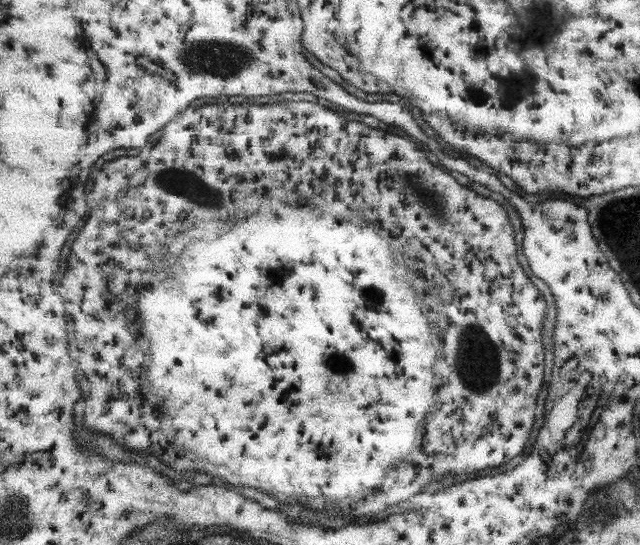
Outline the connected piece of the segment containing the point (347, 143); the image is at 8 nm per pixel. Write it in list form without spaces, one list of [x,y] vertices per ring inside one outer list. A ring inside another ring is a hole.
[[[287,101],[287,103],[275,103],[275,105],[237,105],[237,107],[223,107],[223,105],[207,105],[207,107],[201,107],[201,109],[197,109],[197,111],[195,111],[195,113],[193,113],[193,115],[191,115],[191,117],[189,117],[189,119],[187,119],[187,117],[183,117],[183,119],[179,119],[179,121],[171,121],[171,123],[169,123],[169,125],[167,125],[167,127],[165,127],[165,129],[163,129],[163,137],[161,137],[161,143],[159,143],[159,145],[155,145],[155,147],[153,147],[153,149],[145,149],[145,151],[143,151],[143,153],[139,153],[139,155],[123,155],[123,157],[117,157],[117,159],[111,159],[111,161],[105,161],[105,159],[101,159],[101,161],[99,161],[99,163],[97,163],[97,169],[95,169],[95,171],[93,171],[93,177],[95,177],[95,183],[93,183],[93,189],[95,189],[95,191],[97,191],[97,193],[93,193],[93,195],[97,195],[97,197],[93,197],[93,199],[95,199],[95,201],[99,201],[99,203],[97,203],[97,205],[95,205],[95,209],[93,209],[93,215],[91,215],[91,217],[89,217],[89,223],[87,223],[87,227],[85,227],[85,231],[83,231],[83,233],[81,233],[81,235],[79,235],[79,239],[77,239],[77,241],[75,241],[75,245],[73,245],[73,255],[71,255],[71,261],[69,261],[69,269],[67,269],[67,273],[65,273],[65,279],[63,279],[63,297],[65,297],[65,299],[69,299],[69,301],[67,301],[67,305],[69,305],[69,313],[71,313],[71,309],[73,309],[73,307],[77,307],[77,313],[75,313],[75,311],[73,311],[73,319],[75,319],[75,323],[77,323],[77,325],[81,325],[81,327],[83,327],[83,329],[81,329],[81,331],[95,331],[95,333],[71,333],[71,339],[69,339],[69,341],[73,341],[73,357],[77,357],[77,361],[81,361],[81,369],[83,369],[83,371],[85,371],[85,375],[87,375],[87,377],[89,377],[89,381],[91,381],[91,383],[93,383],[93,393],[91,393],[91,395],[89,395],[89,399],[87,399],[87,421],[85,421],[85,423],[87,423],[87,427],[91,427],[91,429],[95,429],[95,431],[101,431],[101,433],[107,433],[107,435],[111,435],[111,437],[113,437],[113,439],[115,439],[115,441],[119,441],[119,445],[121,445],[121,441],[125,441],[125,447],[129,447],[129,449],[131,449],[131,451],[141,451],[141,453],[151,453],[151,449],[155,449],[155,455],[157,455],[157,457],[161,457],[161,459],[163,459],[163,461],[165,461],[165,463],[169,463],[169,465],[173,465],[173,467],[175,467],[175,469],[177,469],[177,471],[203,471],[203,473],[211,473],[211,475],[215,475],[215,477],[221,477],[221,479],[225,479],[225,481],[229,481],[229,483],[235,483],[235,485],[243,485],[243,487],[255,487],[255,489],[259,489],[259,491],[261,491],[261,489],[263,489],[263,491],[265,491],[265,493],[269,493],[269,495],[271,495],[271,497],[275,497],[275,499],[277,499],[277,497],[281,497],[281,501],[283,501],[283,503],[295,503],[295,491],[297,491],[297,501],[299,501],[299,503],[303,503],[303,505],[307,505],[307,507],[309,507],[309,509],[325,509],[325,505],[327,505],[327,509],[331,509],[331,511],[333,511],[333,513],[349,513],[349,515],[369,515],[369,513],[371,513],[371,509],[373,509],[373,513],[379,513],[379,511],[383,511],[383,509],[385,509],[385,507],[387,507],[387,505],[397,505],[397,503],[401,503],[401,501],[403,501],[403,499],[405,499],[405,495],[403,495],[403,493],[407,493],[407,495],[413,495],[413,493],[419,493],[419,491],[421,491],[421,489],[423,489],[423,487],[425,487],[425,485],[429,485],[429,483],[431,483],[431,481],[435,481],[435,479],[441,479],[441,477],[443,477],[443,475],[447,475],[447,473],[473,473],[473,471],[479,471],[479,469],[487,469],[487,467],[499,467],[499,465],[503,465],[503,463],[507,463],[507,461],[511,461],[511,457],[517,457],[517,455],[519,455],[519,453],[523,453],[523,449],[525,449],[525,445],[527,445],[527,439],[529,439],[529,433],[531,433],[531,429],[533,429],[533,425],[535,425],[535,417],[537,417],[537,411],[535,411],[535,409],[537,409],[537,397],[539,397],[539,393],[541,393],[541,387],[543,387],[543,383],[545,383],[545,347],[543,347],[543,331],[541,331],[541,323],[543,323],[543,319],[545,319],[545,311],[547,311],[547,301],[545,301],[545,299],[543,299],[543,295],[541,295],[541,293],[539,293],[539,289],[537,289],[537,287],[535,287],[535,285],[533,285],[533,281],[531,281],[531,279],[529,279],[529,277],[527,277],[527,273],[525,273],[525,271],[523,271],[523,267],[521,267],[521,265],[519,265],[519,261],[517,261],[517,249],[519,249],[519,247],[517,247],[517,243],[515,243],[515,231],[513,231],[513,227],[511,227],[511,221],[509,221],[509,217],[507,217],[507,211],[505,211],[505,209],[503,209],[503,207],[501,207],[501,205],[499,205],[499,203],[495,203],[495,201],[491,201],[491,199],[485,199],[485,197],[481,197],[481,195],[477,195],[477,193],[475,193],[475,191],[471,191],[471,189],[469,189],[469,187],[463,187],[463,185],[461,185],[461,183],[457,183],[457,179],[455,179],[455,177],[451,177],[451,175],[449,175],[449,173],[445,173],[445,171],[443,171],[443,169],[439,169],[439,167],[437,167],[437,169],[435,169],[435,165],[433,165],[433,163],[431,163],[431,161],[429,161],[429,159],[427,159],[427,157],[425,157],[425,155],[423,155],[423,153],[421,153],[421,151],[419,151],[419,149],[417,149],[417,147],[415,147],[415,143],[413,143],[413,141],[407,141],[407,139],[401,139],[401,137],[397,137],[397,135],[393,135],[393,133],[387,133],[387,131],[379,131],[379,129],[373,129],[373,127],[367,127],[367,125],[363,125],[363,123],[359,123],[359,121],[349,121],[349,119],[345,119],[345,117],[343,117],[343,115],[339,115],[339,113],[335,113],[335,111],[331,111],[331,109],[327,109],[327,107],[323,107],[323,105],[319,105],[319,103],[309,103],[309,101],[299,101],[299,103],[297,103],[297,101]],[[263,195],[265,195],[265,199],[263,199],[263,207],[261,207],[261,213],[257,213],[257,215],[251,215],[251,213],[255,213],[255,209],[257,209],[257,201],[259,201],[259,199],[261,199],[261,197],[263,197]],[[201,229],[205,229],[205,231],[207,231],[207,239],[209,239],[209,237],[211,237],[211,239],[215,239],[215,237],[219,237],[219,235],[223,235],[223,233],[225,233],[225,235],[223,235],[223,237],[219,237],[219,239],[215,239],[215,241],[211,241],[211,243],[199,243],[199,241],[197,241],[197,245],[189,245],[189,247],[187,247],[187,251],[185,251],[185,253],[183,253],[183,257],[181,257],[181,259],[183,259],[183,261],[185,261],[185,271],[187,271],[187,275],[185,275],[185,279],[179,279],[179,277],[171,277],[171,275],[173,275],[173,273],[175,273],[175,263],[177,263],[177,261],[179,261],[179,253],[181,253],[181,249],[183,249],[183,247],[185,247],[185,245],[179,245],[179,239],[183,239],[183,237],[185,237],[185,231],[191,231],[191,235],[193,235],[193,233],[195,233],[195,231],[201,231]],[[393,249],[395,249],[395,251],[399,251],[399,253],[401,253],[401,257],[403,257],[403,259],[405,259],[405,261],[407,261],[407,267],[411,267],[411,269],[413,269],[413,271],[421,271],[421,279],[423,279],[423,291],[421,291],[421,299],[419,299],[419,305],[421,305],[421,307],[419,307],[419,305],[415,305],[415,303],[417,303],[417,297],[415,297],[415,289],[413,289],[413,285],[411,285],[411,281],[409,281],[409,279],[407,279],[407,269],[405,269],[405,267],[403,267],[403,265],[401,265],[401,261],[397,261],[397,259],[395,259],[395,257],[393,257]],[[159,271],[161,271],[161,273],[165,273],[165,271],[167,271],[167,273],[165,273],[165,279],[167,279],[167,277],[171,277],[171,279],[169,279],[169,281],[165,281],[165,283],[163,283],[163,285],[161,285],[161,287],[157,287],[157,289],[153,289],[153,291],[151,291],[151,293],[145,293],[145,295],[143,295],[143,291],[147,291],[147,287],[149,287],[149,285],[151,285],[151,283],[153,283],[153,279],[155,279],[155,273],[157,273],[157,275],[161,275],[161,273],[159,273]],[[141,339],[145,339],[145,341],[151,341],[151,347],[149,347],[149,351],[151,351],[151,355],[153,355],[153,357],[157,357],[157,359],[153,359],[153,365],[151,365],[151,367],[149,367],[149,369],[147,369],[147,373],[149,373],[149,375],[147,375],[147,377],[145,377],[145,375],[143,375],[143,363],[149,363],[149,353],[147,353],[147,349],[145,349],[145,347],[143,347],[143,351],[141,351],[141,345],[143,345],[143,343],[141,343]],[[435,343],[439,343],[439,345],[445,345],[445,371],[447,371],[447,373],[445,373],[445,383],[443,383],[443,387],[445,387],[445,403],[443,403],[443,407],[441,407],[441,409],[437,409],[437,407],[435,407],[435,405],[433,405],[433,403],[435,403],[435,395],[437,395],[437,389],[435,389],[435,385],[433,385],[433,379],[435,379],[435,375],[433,375],[433,371],[431,371],[431,369],[433,369],[433,365],[435,365],[435,361],[437,361],[437,347],[435,347]],[[157,395],[159,395],[159,397],[163,397],[163,405],[165,405],[165,407],[167,407],[167,409],[177,409],[177,411],[171,411],[171,413],[167,413],[167,415],[177,415],[177,419],[175,419],[175,423],[173,423],[173,425],[175,425],[175,427],[171,427],[171,425],[169,425],[169,421],[171,421],[171,419],[169,419],[169,417],[167,417],[167,415],[165,415],[165,413],[163,413],[163,405],[161,405],[161,403],[159,403],[159,397],[157,397]],[[423,423],[427,423],[427,433],[425,433],[425,437],[419,437],[419,433],[421,433],[421,425],[423,425]]]

